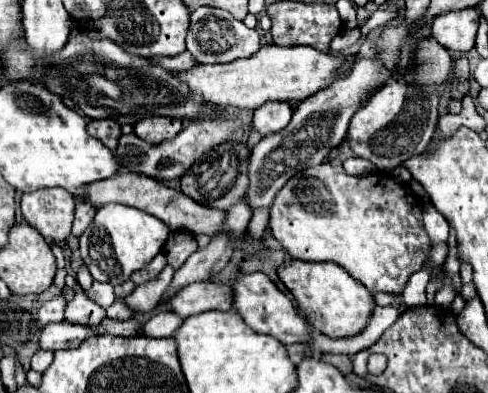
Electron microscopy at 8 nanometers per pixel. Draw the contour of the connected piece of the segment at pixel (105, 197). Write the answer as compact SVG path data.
M118 171L116 175L112 175L108 179L100 179L100 181L88 183L86 185L86 193L88 193L86 201L92 203L96 209L106 205L106 203L124 203L124 205L148 211L150 215L154 215L160 221L164 221L172 231L184 231L186 229L186 231L190 231L194 235L206 233L206 235L212 237L214 229L218 229L218 225L222 225L222 217L224 217L224 211L206 209L206 207L198 205L194 199L186 197L180 191L170 189L164 183L158 183L158 181L150 179L150 177L142 177L142 175L136 175L136 173L126 173L126 171Z

